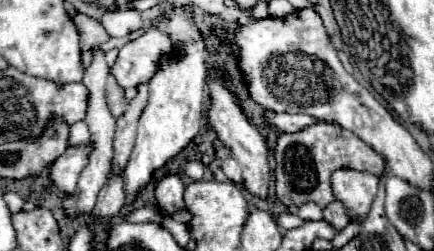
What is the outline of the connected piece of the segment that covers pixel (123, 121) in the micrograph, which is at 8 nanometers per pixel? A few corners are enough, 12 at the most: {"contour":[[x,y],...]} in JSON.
{"contour":[[148,84],[116,122],[114,170],[124,170],[136,140],[136,124],[148,102]]}

